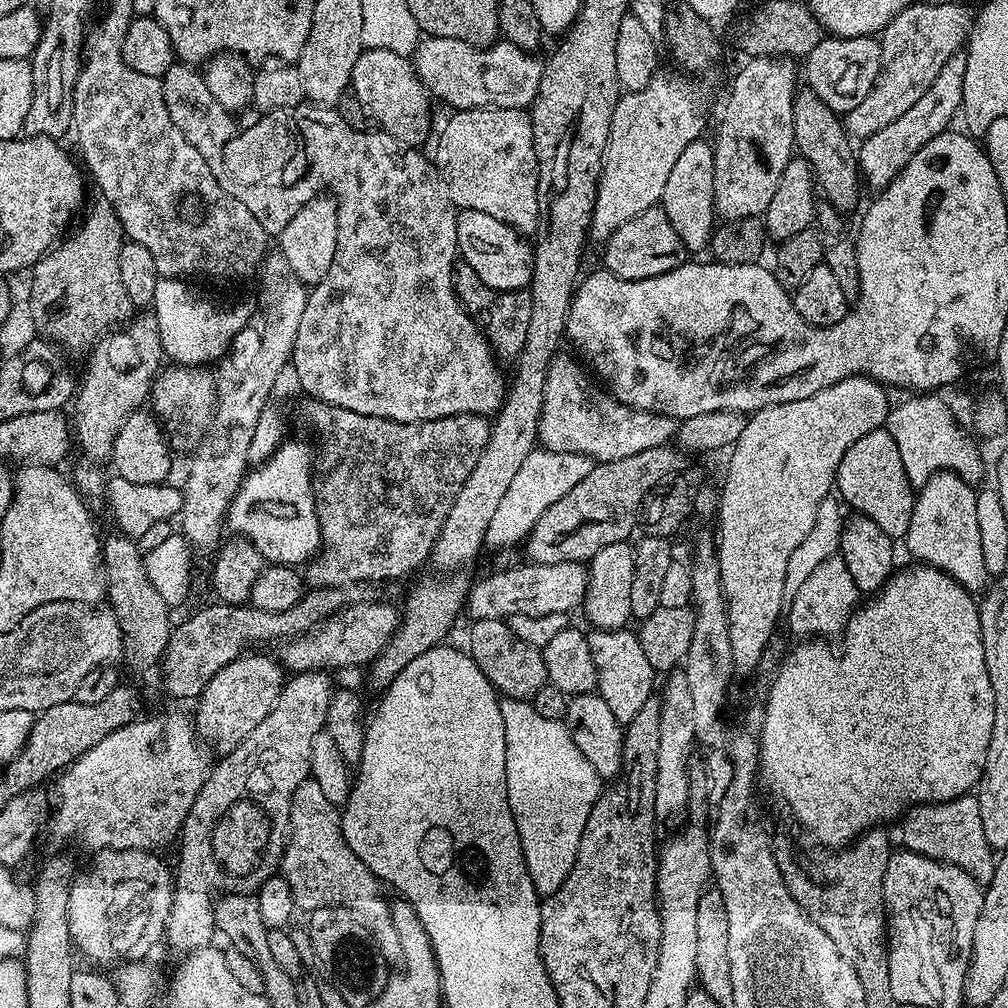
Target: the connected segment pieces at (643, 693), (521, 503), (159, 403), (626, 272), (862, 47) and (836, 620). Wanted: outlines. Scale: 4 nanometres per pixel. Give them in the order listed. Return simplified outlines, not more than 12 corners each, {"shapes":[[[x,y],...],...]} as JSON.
{"shapes":[[[627,627],[587,633],[596,691],[627,726],[654,670]],[[533,450],[486,530],[491,547],[527,541],[593,463]],[[204,366],[168,367],[150,408],[177,453],[199,443],[216,406]],[[663,207],[613,230],[603,267],[619,280],[674,270],[682,245]],[[832,36],[803,57],[807,91],[837,114],[870,94],[876,36]],[[844,557],[819,563],[791,593],[802,638],[843,633],[858,593]]]}

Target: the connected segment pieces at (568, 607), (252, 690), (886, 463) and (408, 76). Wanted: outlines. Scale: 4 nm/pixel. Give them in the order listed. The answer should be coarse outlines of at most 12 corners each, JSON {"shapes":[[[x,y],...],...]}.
{"shapes":[[[581,561],[523,562],[477,579],[472,620],[571,613],[581,607]],[[241,654],[194,704],[196,734],[233,752],[280,697],[273,657]],[[887,427],[838,462],[835,491],[887,536],[908,535],[914,486]],[[361,51],[350,88],[406,148],[432,132],[433,101],[409,57]]]}

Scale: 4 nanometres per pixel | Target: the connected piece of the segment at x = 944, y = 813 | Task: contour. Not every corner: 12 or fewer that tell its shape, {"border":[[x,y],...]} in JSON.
{"border":[[975,795],[913,807],[907,851],[991,880]]}

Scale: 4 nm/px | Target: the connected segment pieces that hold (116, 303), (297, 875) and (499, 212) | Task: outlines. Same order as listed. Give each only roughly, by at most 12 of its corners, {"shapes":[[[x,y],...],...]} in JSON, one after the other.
{"shapes":[[[89,195],[32,265],[43,339],[84,354],[134,306],[114,206]],[[323,806],[287,839],[297,909],[345,908],[392,962],[402,948],[381,881]],[[451,113],[434,163],[457,209],[528,238],[540,224],[532,122]]]}

